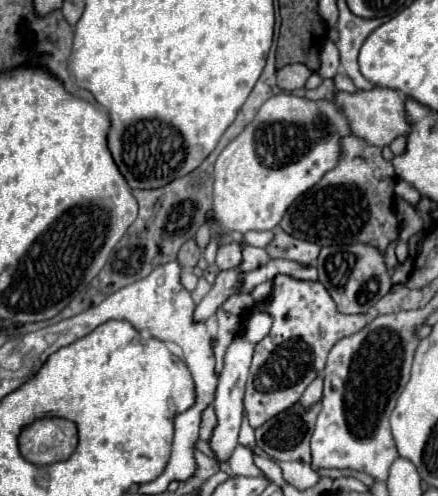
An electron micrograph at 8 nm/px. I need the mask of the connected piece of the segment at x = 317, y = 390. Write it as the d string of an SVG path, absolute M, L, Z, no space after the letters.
M317 376L317 378L307 386L307 390L303 392L301 404L303 404L305 408L309 408L311 404L315 404L315 402L321 400L321 392L323 392L323 378Z

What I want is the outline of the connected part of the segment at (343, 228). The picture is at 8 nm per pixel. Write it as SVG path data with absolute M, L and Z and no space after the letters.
M345 136L341 138L339 164L291 204L279 226L291 236L319 246L361 242L385 254L389 244L399 238L399 224L393 214L393 184L393 166L381 156L381 150L355 136Z

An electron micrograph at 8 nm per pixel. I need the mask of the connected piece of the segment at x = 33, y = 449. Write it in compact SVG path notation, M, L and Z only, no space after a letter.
M41 418L23 430L23 456L31 464L67 460L77 446L75 424L65 418Z

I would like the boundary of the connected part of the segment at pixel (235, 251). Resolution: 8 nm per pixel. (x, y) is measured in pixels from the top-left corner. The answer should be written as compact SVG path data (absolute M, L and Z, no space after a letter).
M229 242L229 244L219 246L219 250L217 250L217 260L215 260L217 270L239 268L241 262L243 262L243 246L241 246L241 244Z

